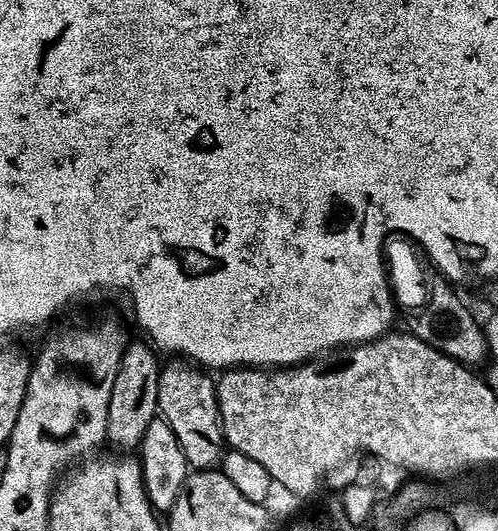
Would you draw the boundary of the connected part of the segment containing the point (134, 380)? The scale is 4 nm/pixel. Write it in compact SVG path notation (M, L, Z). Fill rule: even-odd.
M126 342L119 369L115 373L115 385L111 385L111 401L107 401L107 433L110 448L129 453L141 446L147 425L158 418L157 396L162 364L157 364L158 354L148 342Z

